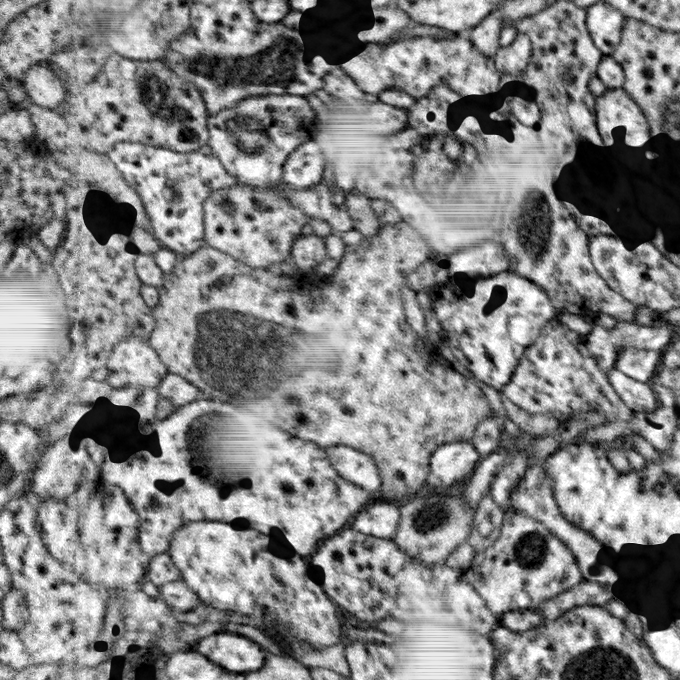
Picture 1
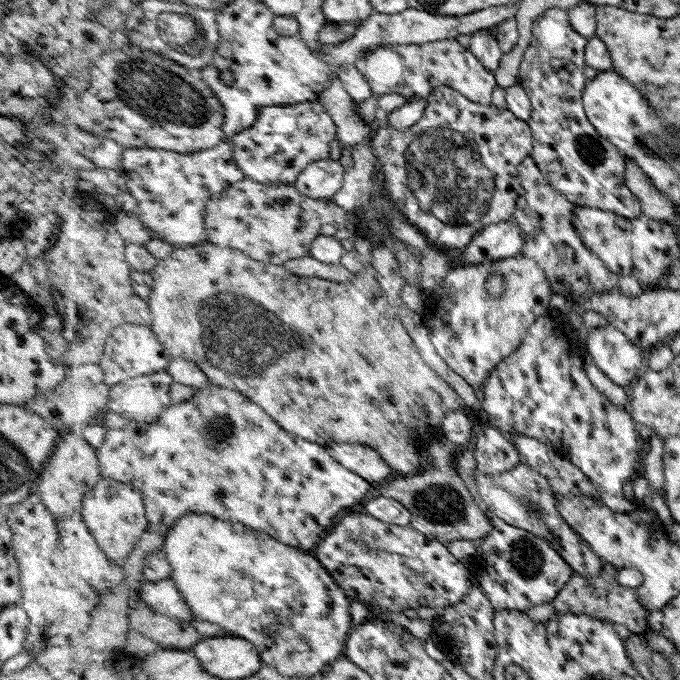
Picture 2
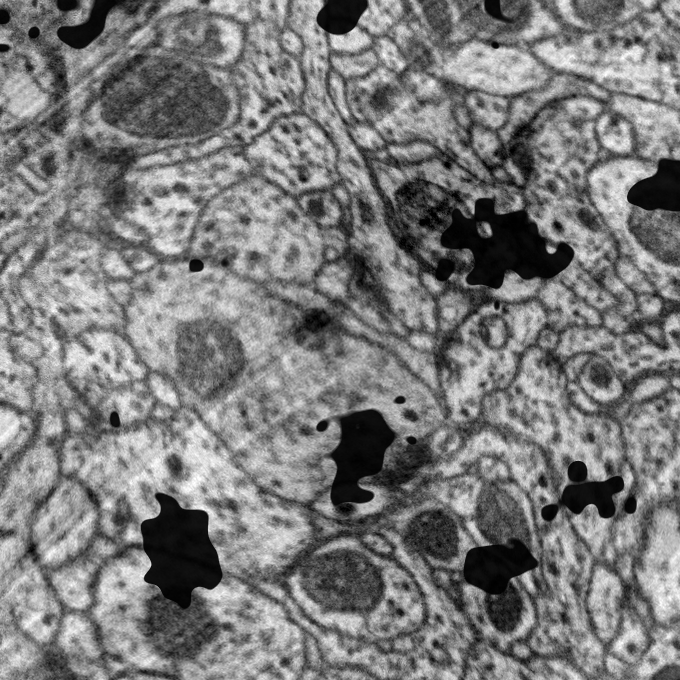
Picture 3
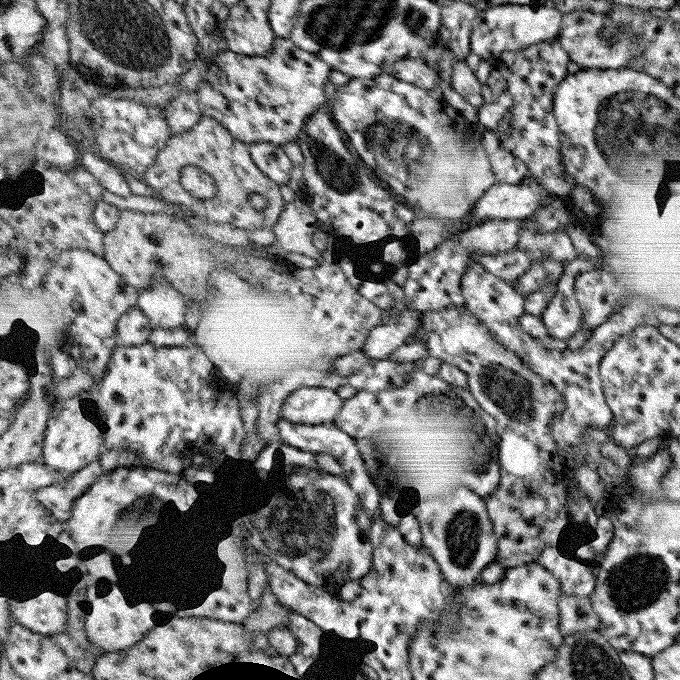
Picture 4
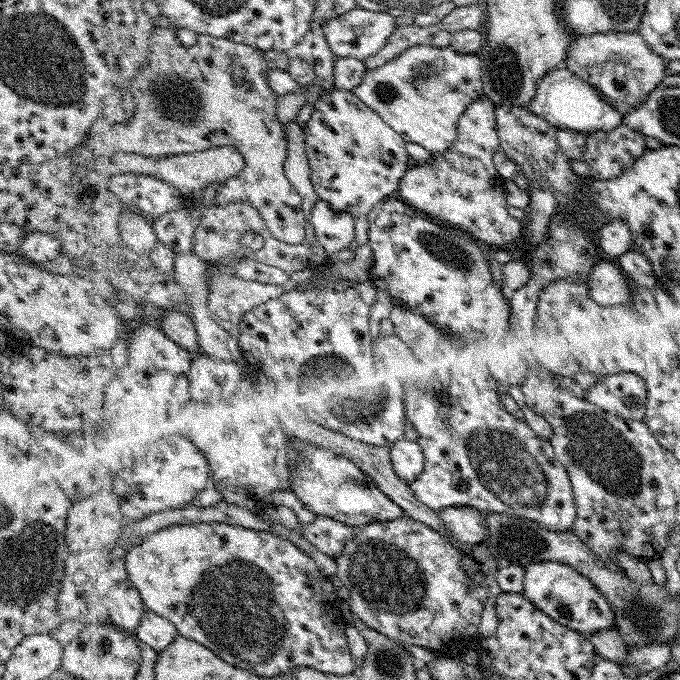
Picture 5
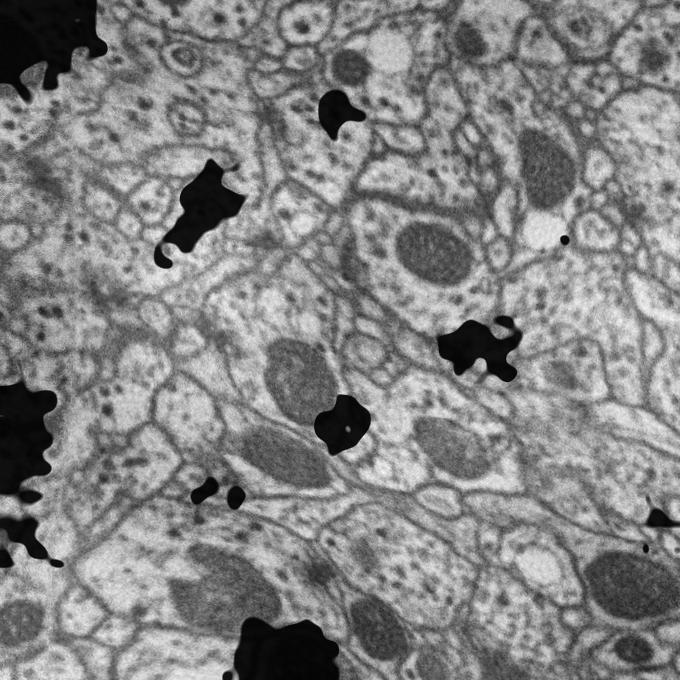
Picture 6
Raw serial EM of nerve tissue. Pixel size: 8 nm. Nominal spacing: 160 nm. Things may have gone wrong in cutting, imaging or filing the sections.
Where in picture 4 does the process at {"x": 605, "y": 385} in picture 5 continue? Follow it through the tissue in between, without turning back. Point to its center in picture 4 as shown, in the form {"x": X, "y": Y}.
{"x": 565, "y": 317}

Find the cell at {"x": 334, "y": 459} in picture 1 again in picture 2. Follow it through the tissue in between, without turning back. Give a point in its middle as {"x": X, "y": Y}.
{"x": 369, "y": 464}

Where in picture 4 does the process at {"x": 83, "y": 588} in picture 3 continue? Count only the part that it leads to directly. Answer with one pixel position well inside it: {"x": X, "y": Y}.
{"x": 61, "y": 497}

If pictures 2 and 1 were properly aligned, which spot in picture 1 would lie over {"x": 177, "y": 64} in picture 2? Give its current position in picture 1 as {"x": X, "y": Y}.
{"x": 167, "y": 57}

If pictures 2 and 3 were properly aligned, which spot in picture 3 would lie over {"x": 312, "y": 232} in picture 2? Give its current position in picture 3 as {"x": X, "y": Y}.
{"x": 313, "y": 253}

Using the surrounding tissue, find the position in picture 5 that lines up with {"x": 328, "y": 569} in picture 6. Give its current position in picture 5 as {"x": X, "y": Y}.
{"x": 344, "y": 597}

